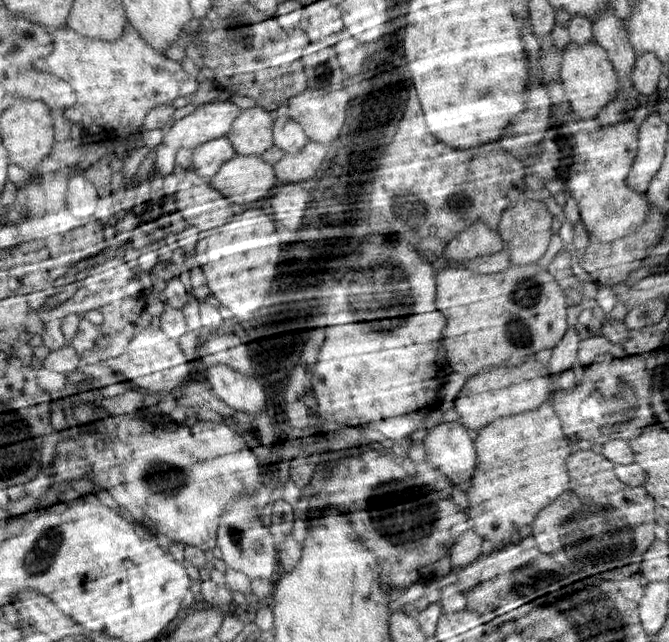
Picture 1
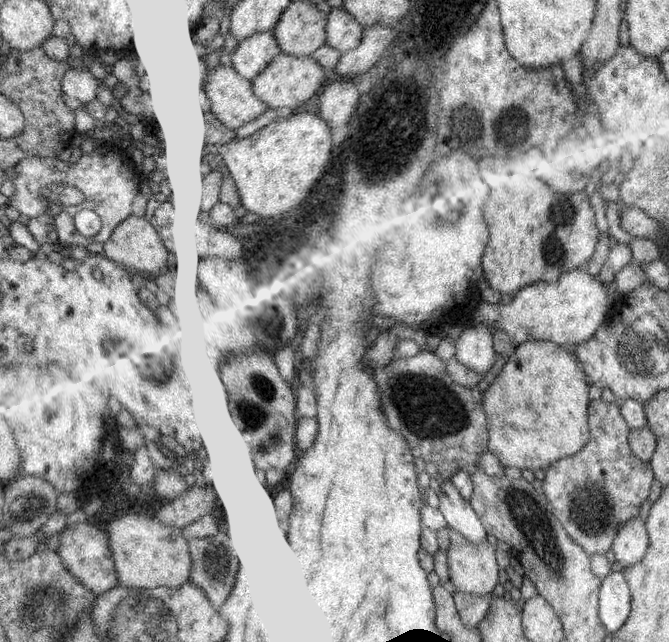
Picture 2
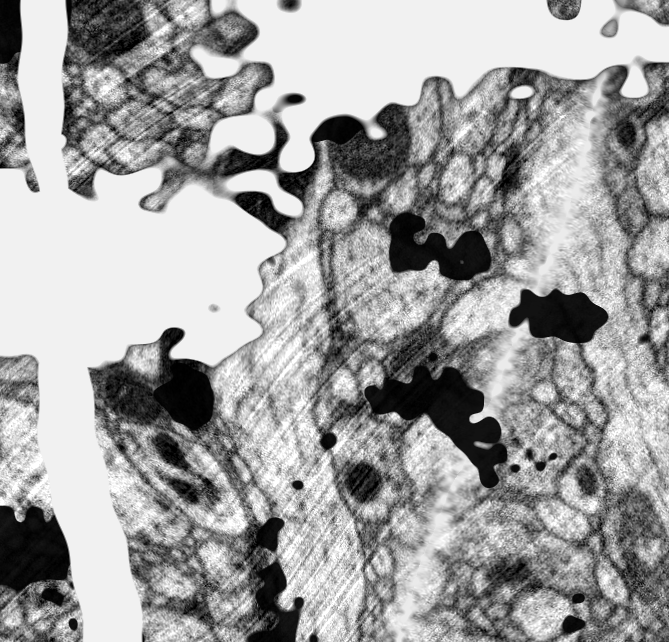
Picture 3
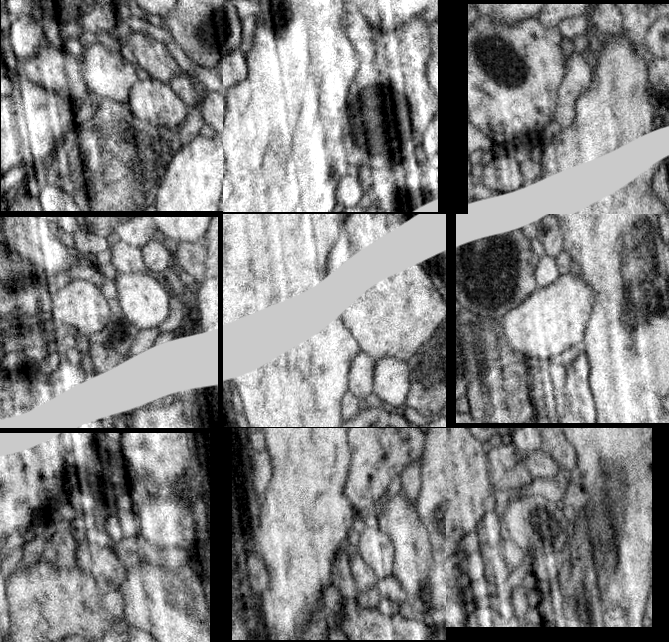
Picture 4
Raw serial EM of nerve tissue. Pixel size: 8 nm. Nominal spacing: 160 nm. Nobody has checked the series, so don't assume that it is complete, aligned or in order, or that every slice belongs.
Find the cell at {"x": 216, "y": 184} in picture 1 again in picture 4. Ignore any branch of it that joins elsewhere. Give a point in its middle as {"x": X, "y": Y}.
{"x": 154, "y": 102}

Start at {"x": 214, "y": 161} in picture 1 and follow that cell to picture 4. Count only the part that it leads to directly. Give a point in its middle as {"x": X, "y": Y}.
{"x": 109, "y": 74}

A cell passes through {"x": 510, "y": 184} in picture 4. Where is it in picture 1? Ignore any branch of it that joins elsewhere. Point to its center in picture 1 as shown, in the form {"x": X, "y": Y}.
{"x": 525, "y": 227}

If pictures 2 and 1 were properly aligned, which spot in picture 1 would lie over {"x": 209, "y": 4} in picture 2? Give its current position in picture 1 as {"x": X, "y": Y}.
{"x": 160, "y": 104}

